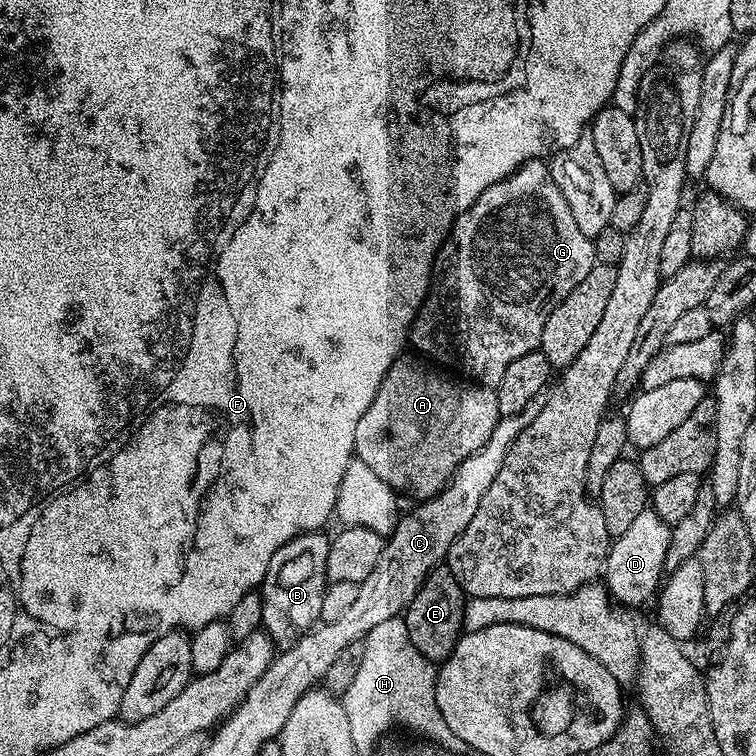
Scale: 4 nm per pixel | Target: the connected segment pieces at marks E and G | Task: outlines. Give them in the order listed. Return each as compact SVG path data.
M446 566L434 569L422 582L418 594L408 603L402 613L409 631L410 641L425 659L431 662L443 662L459 642L464 627L464 606L466 597L458 586L454 574Z
M543 159L526 162L502 182L482 190L478 202L452 223L432 264L432 280L408 332L408 344L416 347L421 357L429 356L424 358L437 360L432 362L495 389L510 362L539 349L542 326L546 326L550 310L597 264L592 241L593 237L582 234L574 223L562 190L554 186L551 167Z

